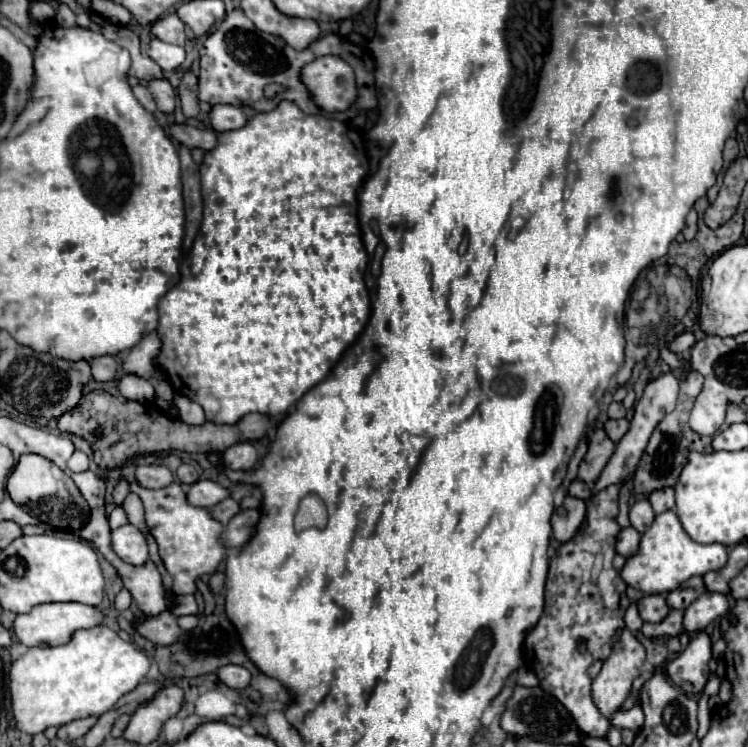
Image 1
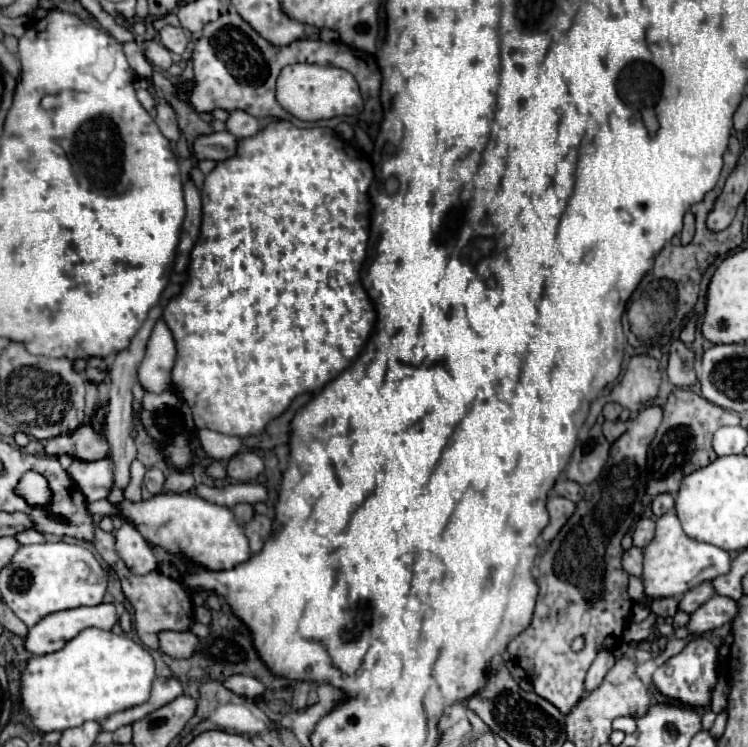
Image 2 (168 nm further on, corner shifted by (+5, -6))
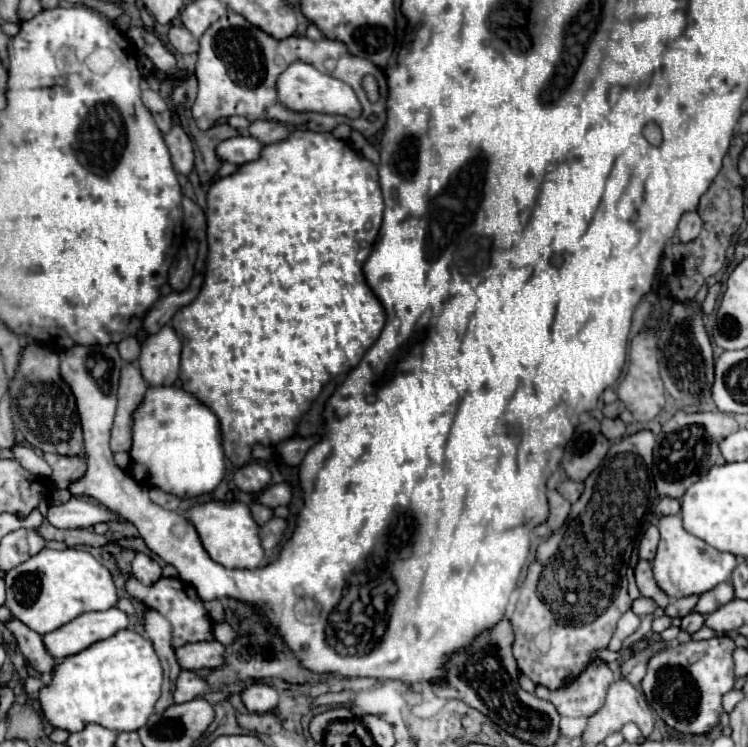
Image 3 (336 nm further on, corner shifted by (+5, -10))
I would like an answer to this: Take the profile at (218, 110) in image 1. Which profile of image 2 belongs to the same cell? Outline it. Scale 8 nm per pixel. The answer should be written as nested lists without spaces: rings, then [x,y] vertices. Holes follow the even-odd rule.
[[[242,110],[232,112],[226,126],[236,138],[248,138],[248,136],[254,136],[262,130],[260,120],[256,120],[254,116],[250,116],[248,112],[242,112]]]

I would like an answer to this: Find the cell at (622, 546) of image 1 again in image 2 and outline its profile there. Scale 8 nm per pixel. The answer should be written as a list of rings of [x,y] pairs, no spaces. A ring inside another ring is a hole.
[[[632,546],[630,550],[624,552],[624,558],[622,558],[624,570],[626,570],[628,574],[640,578],[640,576],[642,576],[642,558],[644,558],[644,556],[642,556],[642,550],[636,548],[636,546]]]

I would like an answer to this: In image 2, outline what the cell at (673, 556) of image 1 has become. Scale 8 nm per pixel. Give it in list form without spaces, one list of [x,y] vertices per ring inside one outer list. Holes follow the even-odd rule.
[[[666,512],[656,520],[656,536],[654,540],[644,548],[644,574],[642,582],[646,588],[648,598],[682,598],[690,588],[696,588],[698,584],[706,580],[714,580],[716,576],[722,576],[730,572],[730,554],[718,546],[698,542],[684,534],[680,520],[676,518],[676,512]]]

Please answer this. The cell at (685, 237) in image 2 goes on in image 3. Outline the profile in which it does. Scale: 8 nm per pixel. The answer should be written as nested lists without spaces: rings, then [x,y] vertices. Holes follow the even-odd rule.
[[[688,212],[682,216],[682,220],[678,224],[678,238],[682,242],[692,242],[700,234],[700,228],[702,228],[700,216],[696,212]]]

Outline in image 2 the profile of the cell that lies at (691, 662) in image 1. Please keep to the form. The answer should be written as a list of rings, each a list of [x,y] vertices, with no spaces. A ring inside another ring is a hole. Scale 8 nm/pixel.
[[[696,636],[694,640],[690,640],[684,650],[672,658],[668,658],[652,676],[654,686],[670,700],[682,702],[684,706],[690,708],[698,708],[698,706],[710,706],[712,700],[712,692],[714,686],[718,682],[716,676],[716,660],[718,660],[718,648],[706,640]]]

